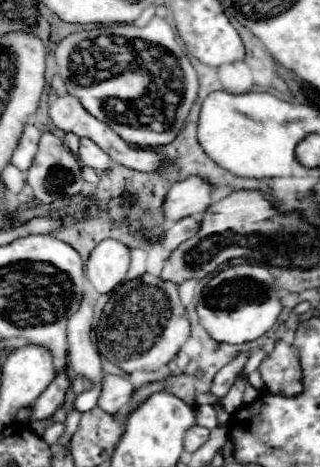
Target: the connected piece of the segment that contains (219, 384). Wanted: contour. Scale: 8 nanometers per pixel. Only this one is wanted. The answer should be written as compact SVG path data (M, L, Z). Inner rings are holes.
M242 352L242 354L236 356L236 360L232 360L230 364L226 364L226 366L224 366L216 376L214 376L214 380L212 380L210 388L208 388L208 392L214 394L218 400L224 398L226 392L230 390L230 386L234 384L236 376L242 372L242 366L244 366L246 360L248 360L248 354Z

